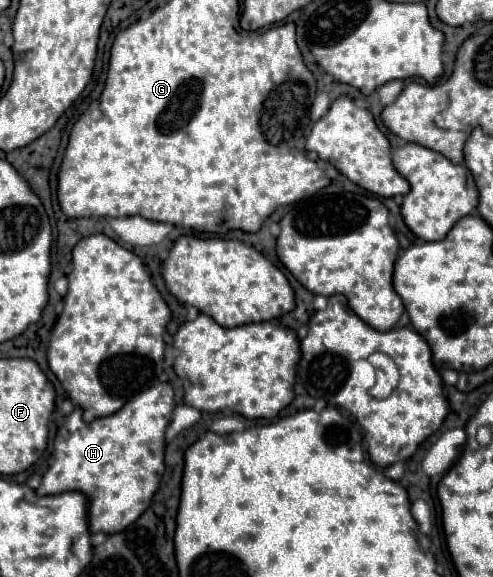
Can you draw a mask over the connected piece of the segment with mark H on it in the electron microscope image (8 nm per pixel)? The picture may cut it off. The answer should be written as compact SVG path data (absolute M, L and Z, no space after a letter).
M166 382L140 392L130 402L126 402L118 412L104 418L96 418L90 424L84 424L82 410L74 408L54 436L56 460L42 476L42 482L36 494L52 496L52 494L64 494L64 492L82 492L88 500L90 532L92 534L122 532L122 528L132 524L148 508L150 498L160 484L160 476L164 472L164 432L170 422L172 408L174 408L174 390Z

